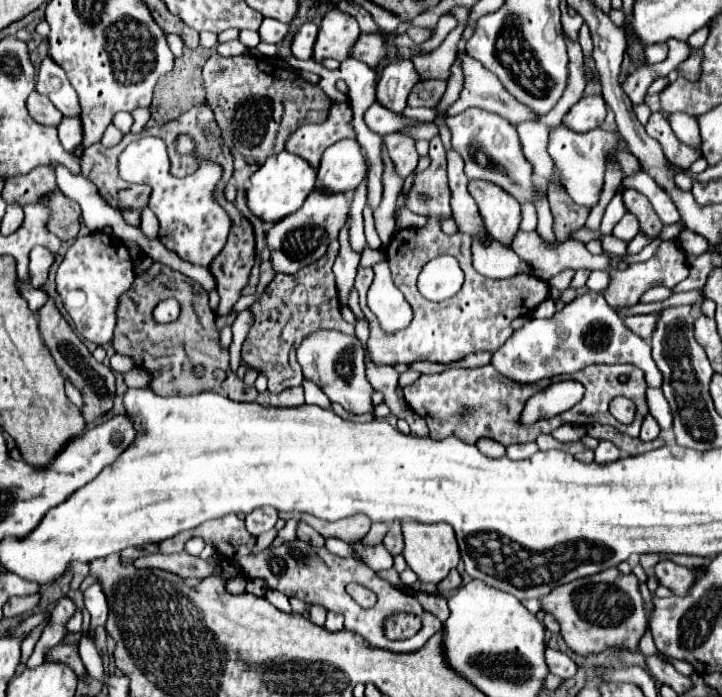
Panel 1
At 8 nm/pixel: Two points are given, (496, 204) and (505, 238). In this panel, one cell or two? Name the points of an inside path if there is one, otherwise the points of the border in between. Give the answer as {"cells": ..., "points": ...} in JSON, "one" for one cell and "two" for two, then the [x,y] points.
{"cells":"one","points":[[499,222]]}

